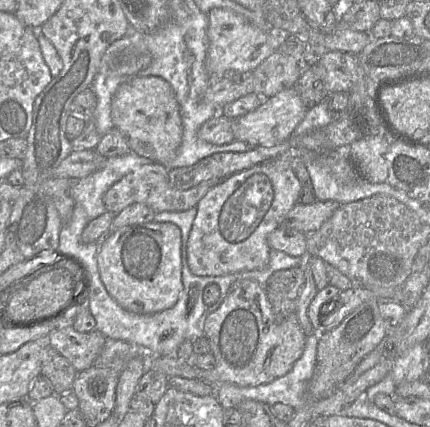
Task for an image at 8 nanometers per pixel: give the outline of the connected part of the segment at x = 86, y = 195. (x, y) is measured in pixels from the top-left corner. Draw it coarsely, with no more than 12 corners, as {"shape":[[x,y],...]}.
{"shape":[[135,153],[105,159],[84,178],[69,178],[88,222],[104,214],[103,197],[128,173],[152,161]]}

